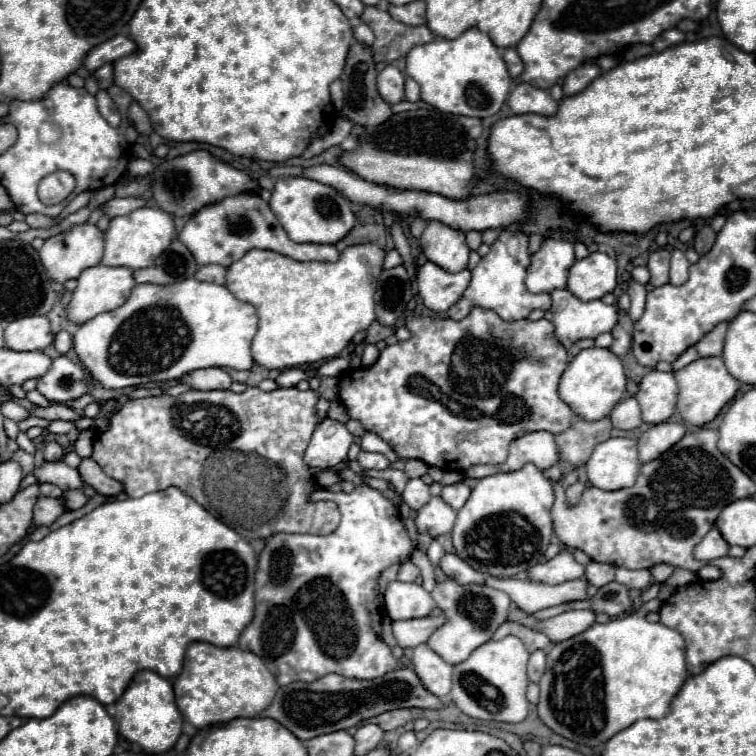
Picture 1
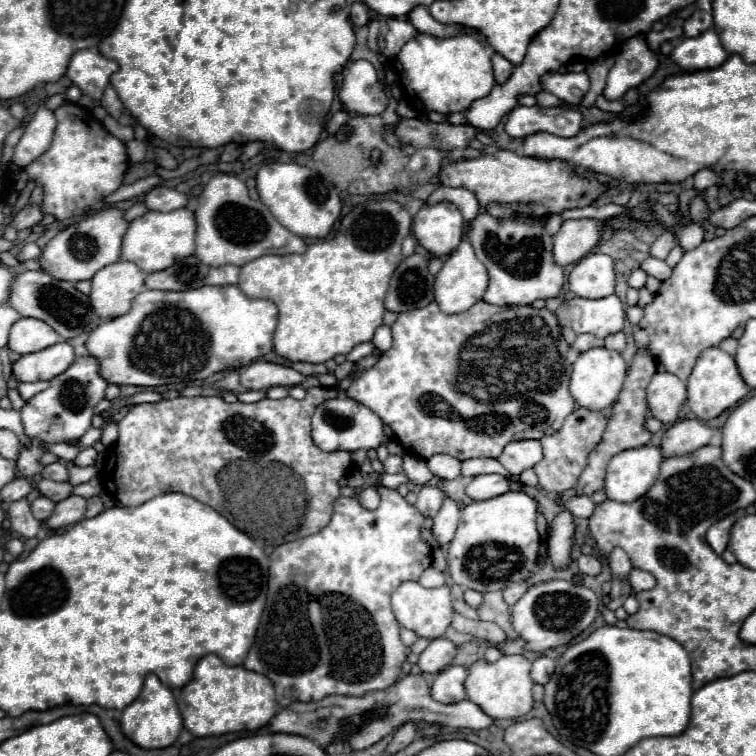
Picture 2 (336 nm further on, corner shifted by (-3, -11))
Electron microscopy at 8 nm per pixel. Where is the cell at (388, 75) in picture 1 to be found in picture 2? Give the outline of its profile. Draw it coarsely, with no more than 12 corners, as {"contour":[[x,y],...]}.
{"contour":[[355,60],[343,68],[339,100],[353,116],[385,110],[377,70]]}

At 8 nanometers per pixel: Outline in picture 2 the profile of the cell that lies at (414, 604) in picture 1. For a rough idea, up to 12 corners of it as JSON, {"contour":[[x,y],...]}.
{"contour":[[403,582],[391,598],[403,628],[435,640],[453,618],[449,588]]}

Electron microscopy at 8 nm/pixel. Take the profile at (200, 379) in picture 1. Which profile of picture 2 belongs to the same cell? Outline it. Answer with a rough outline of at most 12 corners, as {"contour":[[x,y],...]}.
{"contour":[[257,360],[241,370],[249,390],[295,386],[305,376],[289,366]]}

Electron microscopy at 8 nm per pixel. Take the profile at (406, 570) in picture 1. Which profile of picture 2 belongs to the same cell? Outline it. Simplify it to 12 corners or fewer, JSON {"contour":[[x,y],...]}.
{"contour":[[427,568],[419,578],[425,588],[445,586],[445,574]]}

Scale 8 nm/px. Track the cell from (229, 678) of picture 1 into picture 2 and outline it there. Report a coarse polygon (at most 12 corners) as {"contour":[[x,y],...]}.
{"contour":[[215,654],[179,710],[195,736],[257,732],[277,714],[273,684]]}

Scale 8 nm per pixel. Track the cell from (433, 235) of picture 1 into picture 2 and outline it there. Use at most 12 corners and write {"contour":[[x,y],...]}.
{"contour":[[425,204],[413,234],[433,256],[449,256],[463,238],[455,204]]}

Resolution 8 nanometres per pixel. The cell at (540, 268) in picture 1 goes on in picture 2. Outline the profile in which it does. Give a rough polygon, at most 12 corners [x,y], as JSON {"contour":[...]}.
{"contour":[[593,218],[565,220],[553,236],[561,266],[579,262],[601,238]]}

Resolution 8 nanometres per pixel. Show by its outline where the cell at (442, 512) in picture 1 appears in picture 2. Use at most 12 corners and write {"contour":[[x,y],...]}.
{"contour":[[447,498],[433,518],[439,546],[449,544],[459,524],[459,506]]}

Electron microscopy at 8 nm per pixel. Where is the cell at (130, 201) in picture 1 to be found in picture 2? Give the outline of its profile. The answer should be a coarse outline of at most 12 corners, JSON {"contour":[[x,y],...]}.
{"contour":[[167,186],[145,194],[149,210],[171,212],[187,206],[189,196]]}

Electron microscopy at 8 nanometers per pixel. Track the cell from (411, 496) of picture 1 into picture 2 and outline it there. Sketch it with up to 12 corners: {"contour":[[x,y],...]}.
{"contour":[[425,484],[417,494],[415,506],[423,516],[439,512],[445,492]]}

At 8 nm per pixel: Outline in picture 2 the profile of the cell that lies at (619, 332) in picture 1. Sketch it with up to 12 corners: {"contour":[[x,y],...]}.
{"contour":[[623,332],[605,338],[605,348],[623,352],[625,334]]}

